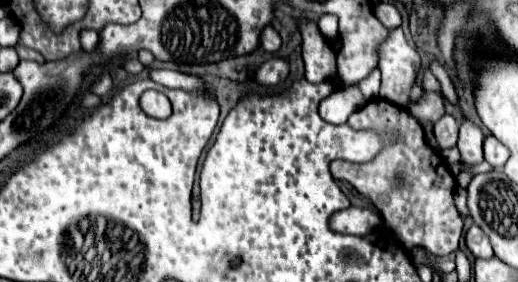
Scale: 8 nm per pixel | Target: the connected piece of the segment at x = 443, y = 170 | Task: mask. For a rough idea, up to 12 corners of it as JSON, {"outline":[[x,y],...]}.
{"outline":[[386,99],[350,115],[398,129],[370,163],[332,161],[406,249],[456,251],[456,179],[408,109]]}

